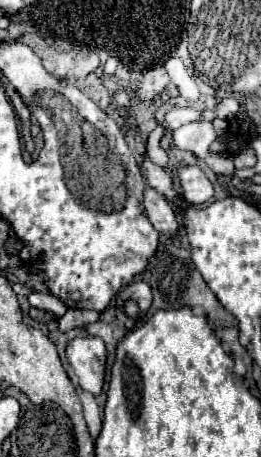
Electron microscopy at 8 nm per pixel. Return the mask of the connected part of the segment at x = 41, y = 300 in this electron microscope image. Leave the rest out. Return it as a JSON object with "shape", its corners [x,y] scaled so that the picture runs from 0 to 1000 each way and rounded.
{"shape":[[[119,635],[111,643],[111,665],[149,674],[149,678],[180,678],[180,683],[203,683],[218,696],[234,696],[249,683],[257,683],[257,670],[211,652],[203,643],[180,643],[180,639],[142,639],[142,635]]]}

